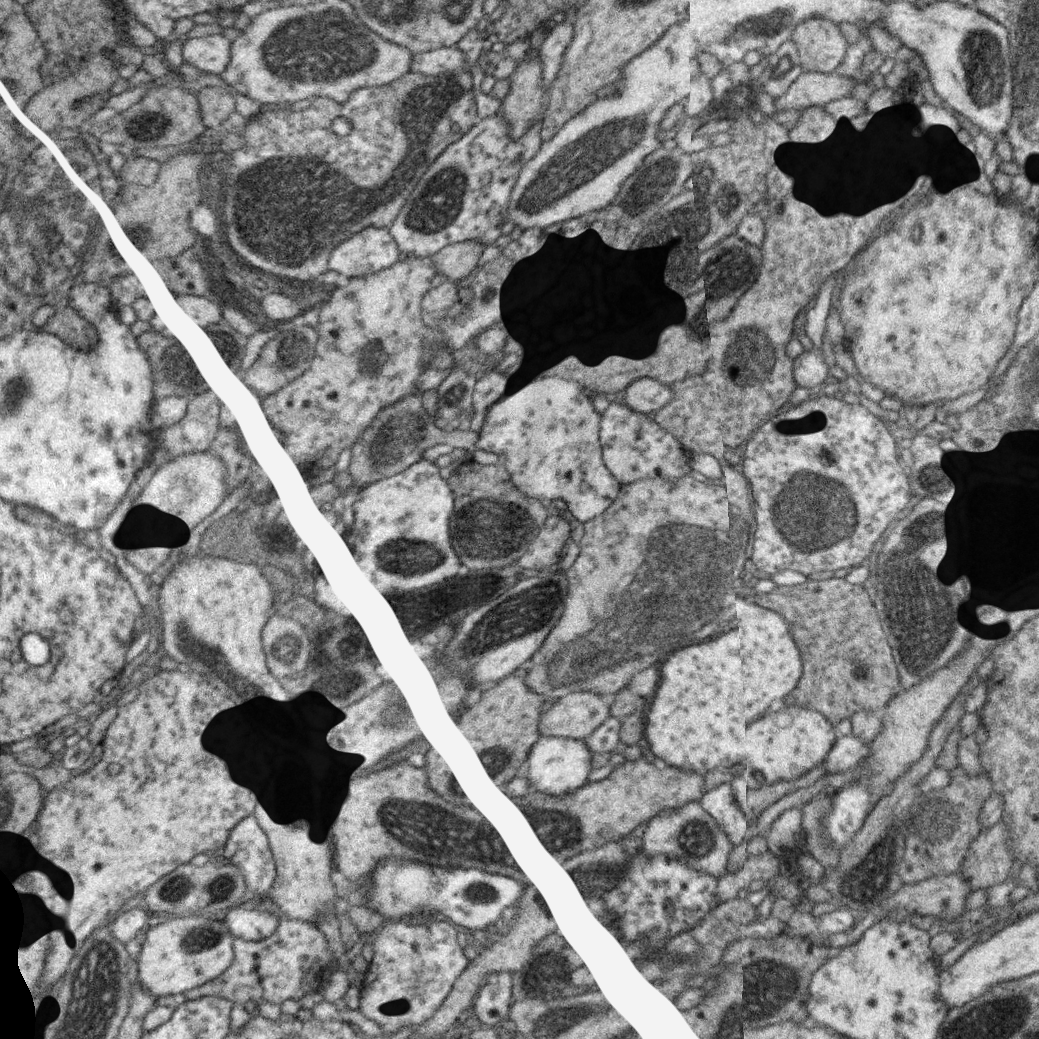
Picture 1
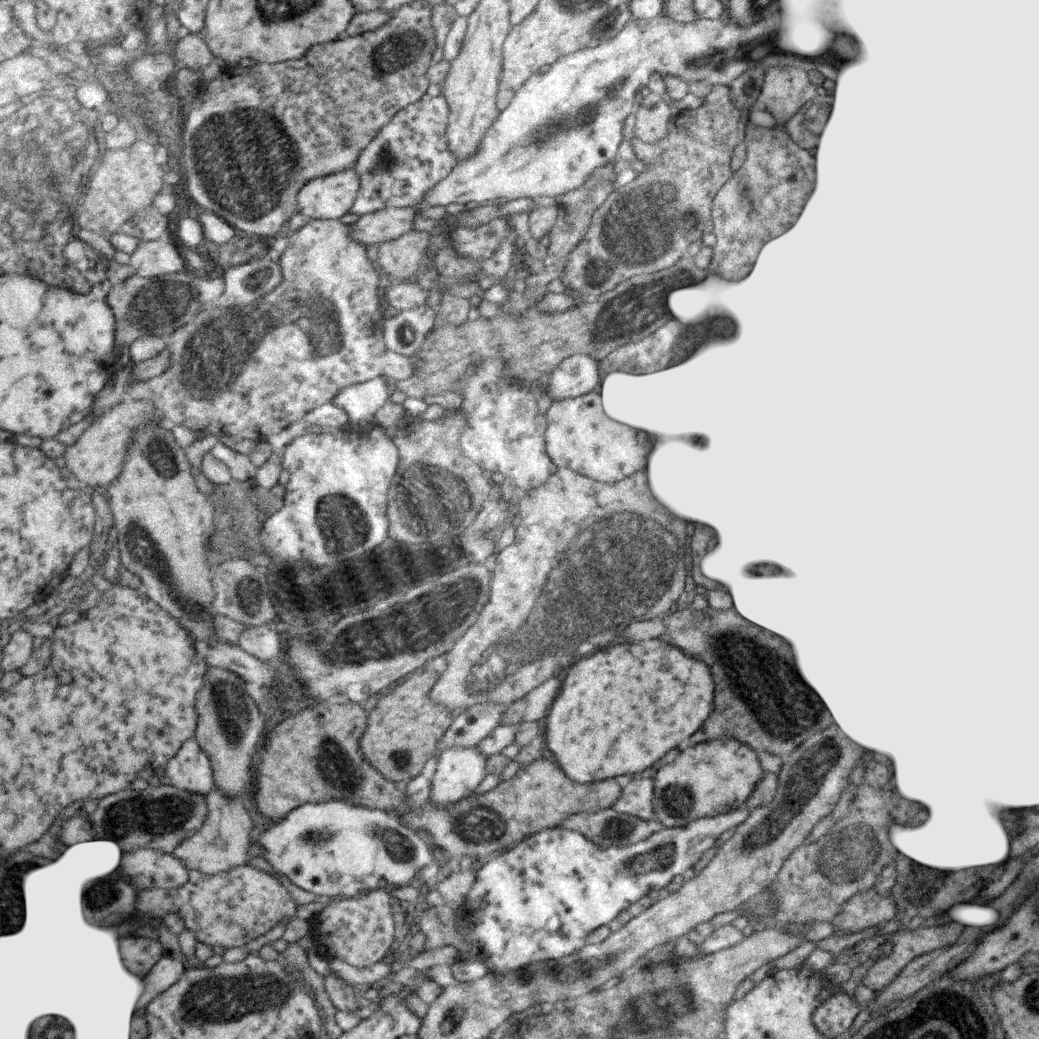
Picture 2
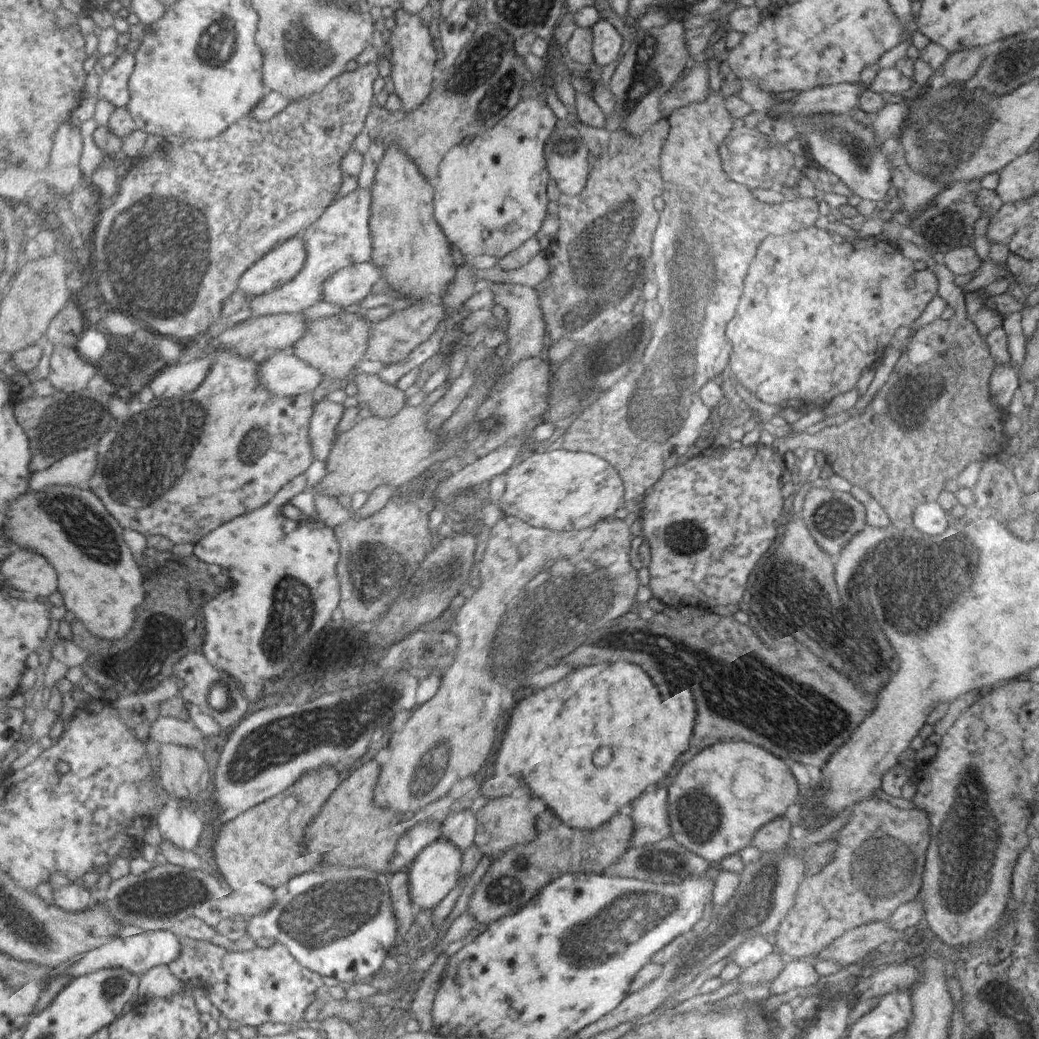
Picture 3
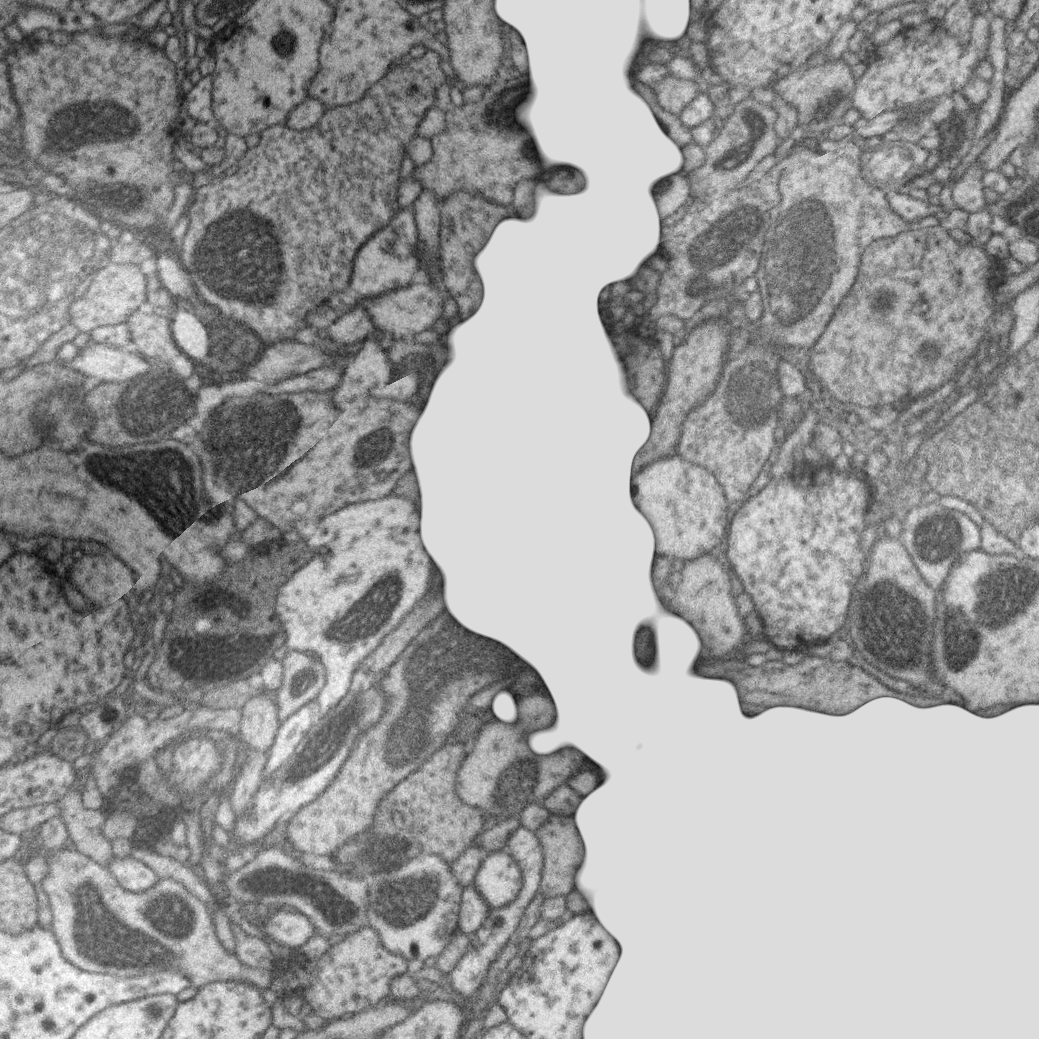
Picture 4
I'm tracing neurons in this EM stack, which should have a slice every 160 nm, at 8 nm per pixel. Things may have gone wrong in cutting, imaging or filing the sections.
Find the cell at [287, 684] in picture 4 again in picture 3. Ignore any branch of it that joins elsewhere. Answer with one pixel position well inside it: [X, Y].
[217, 693]

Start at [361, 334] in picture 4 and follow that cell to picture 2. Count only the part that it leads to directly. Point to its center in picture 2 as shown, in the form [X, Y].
[412, 155]

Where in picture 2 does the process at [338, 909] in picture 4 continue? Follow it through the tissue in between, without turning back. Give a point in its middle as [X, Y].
[159, 819]

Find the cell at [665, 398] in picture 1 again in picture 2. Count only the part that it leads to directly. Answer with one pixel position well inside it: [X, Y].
[578, 375]

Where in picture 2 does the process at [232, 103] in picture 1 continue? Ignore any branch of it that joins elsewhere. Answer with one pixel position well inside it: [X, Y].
[193, 53]

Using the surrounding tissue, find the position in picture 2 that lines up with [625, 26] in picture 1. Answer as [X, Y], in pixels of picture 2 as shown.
[585, 11]

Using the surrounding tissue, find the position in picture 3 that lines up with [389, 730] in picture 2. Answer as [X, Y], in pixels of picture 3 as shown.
[355, 815]

